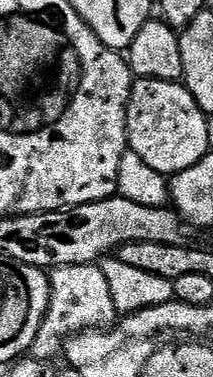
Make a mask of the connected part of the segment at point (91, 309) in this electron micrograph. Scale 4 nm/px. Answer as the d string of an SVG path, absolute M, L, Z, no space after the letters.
M88 262L55 266L48 271L48 275L49 307L39 324L39 332L35 332L31 351L34 359L53 360L56 354L62 353L65 342L73 334L112 327L119 318L115 300L111 300L111 288L107 285L107 278L103 276L100 265Z

